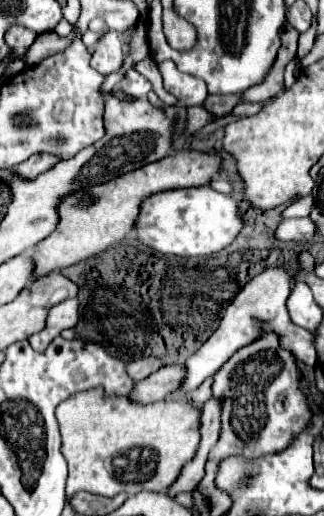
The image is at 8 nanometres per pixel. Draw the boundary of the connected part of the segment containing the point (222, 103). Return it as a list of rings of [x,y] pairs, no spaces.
[[[209,95],[203,103],[203,107],[211,113],[211,115],[217,115],[217,117],[223,117],[227,115],[241,99],[235,97],[235,95]]]

